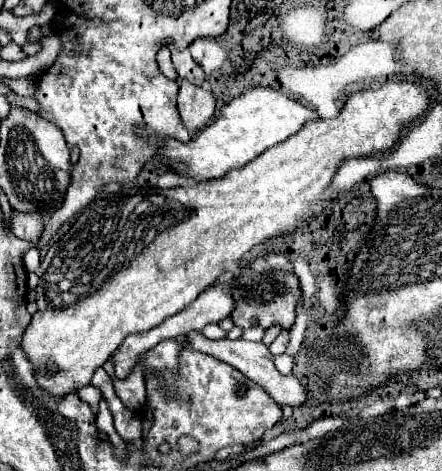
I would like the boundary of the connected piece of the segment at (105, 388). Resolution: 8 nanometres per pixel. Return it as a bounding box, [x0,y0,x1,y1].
[91,368,119,400]

